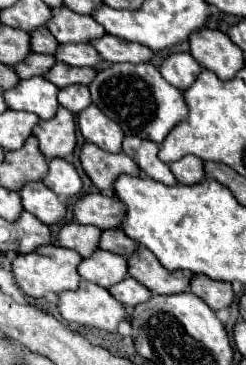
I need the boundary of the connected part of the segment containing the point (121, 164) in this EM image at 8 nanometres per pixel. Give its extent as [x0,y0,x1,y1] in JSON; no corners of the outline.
[79,141,139,193]

